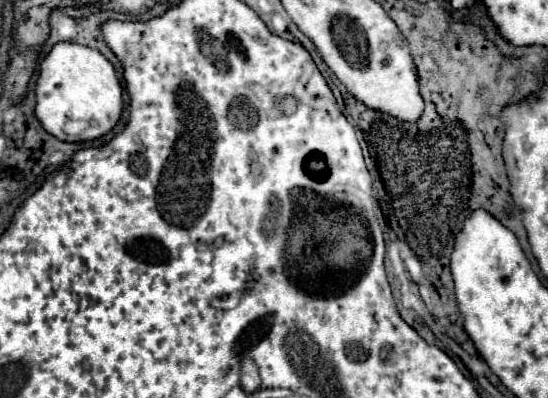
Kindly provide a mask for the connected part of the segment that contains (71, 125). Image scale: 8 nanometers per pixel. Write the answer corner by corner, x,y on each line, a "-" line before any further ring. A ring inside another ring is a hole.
57,43
41,63
35,115
47,133
67,143
95,141
107,135
123,113
123,87
115,67
97,51
77,43

